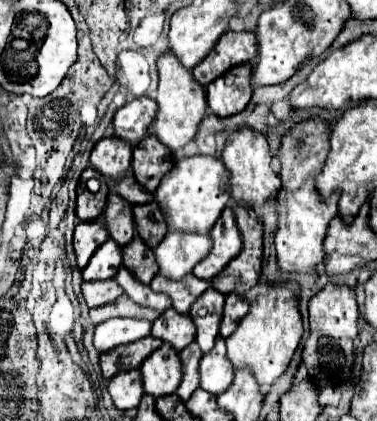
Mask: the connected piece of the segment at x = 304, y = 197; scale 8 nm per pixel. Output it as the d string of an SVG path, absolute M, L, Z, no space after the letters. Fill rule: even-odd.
M307 119L297 123L285 137L279 153L283 189L279 199L279 229L275 233L277 263L281 271L311 273L323 261L323 239L333 217L337 217L337 201L317 201L317 189L313 189L313 177L321 171L325 155L329 153L329 127L319 119Z

